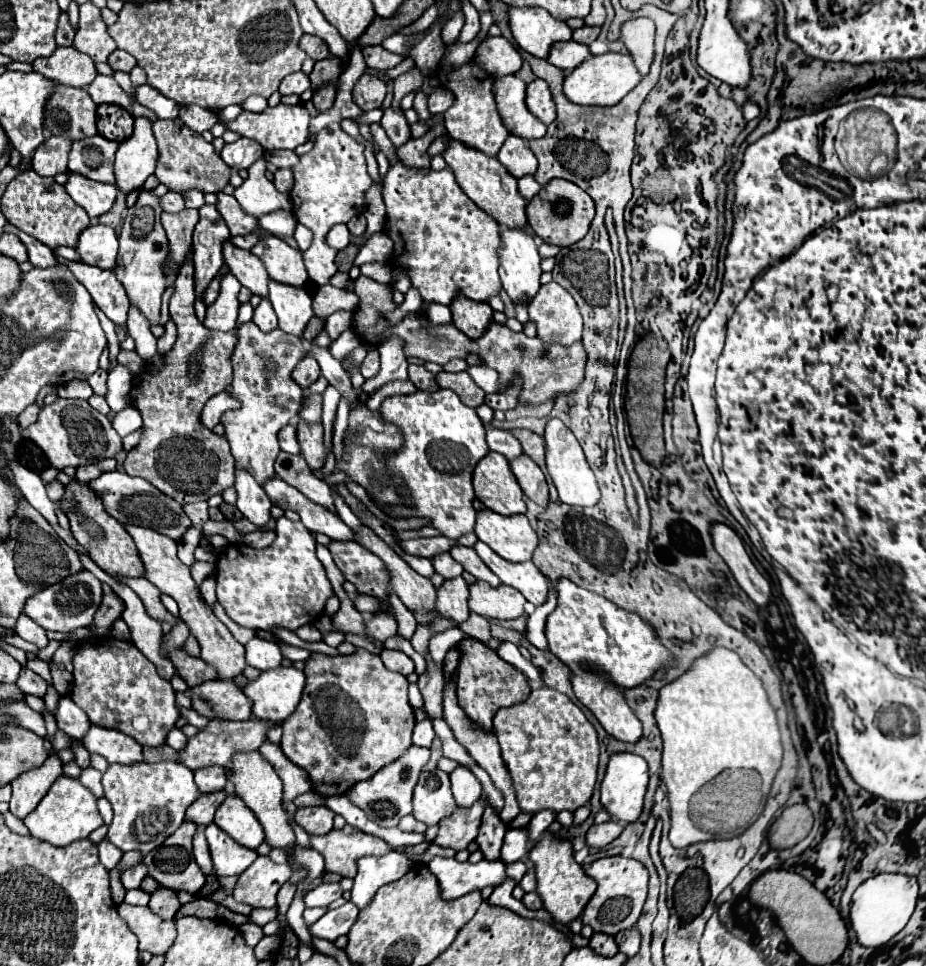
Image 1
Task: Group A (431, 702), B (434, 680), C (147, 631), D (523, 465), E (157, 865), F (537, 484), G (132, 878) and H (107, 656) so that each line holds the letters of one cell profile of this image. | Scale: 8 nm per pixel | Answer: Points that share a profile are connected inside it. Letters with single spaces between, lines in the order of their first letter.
A B
C
D F
E
G
H

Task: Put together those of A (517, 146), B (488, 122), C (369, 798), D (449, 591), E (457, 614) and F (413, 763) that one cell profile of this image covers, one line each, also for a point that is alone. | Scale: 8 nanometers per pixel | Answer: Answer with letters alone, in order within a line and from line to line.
A
B
C F
D E

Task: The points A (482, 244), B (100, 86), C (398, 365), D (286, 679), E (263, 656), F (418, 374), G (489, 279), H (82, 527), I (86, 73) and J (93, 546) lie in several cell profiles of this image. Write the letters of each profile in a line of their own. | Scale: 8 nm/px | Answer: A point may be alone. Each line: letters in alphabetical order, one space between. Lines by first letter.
A G
B
C
D
E
F
H J
I

